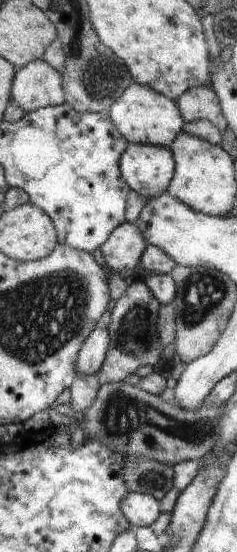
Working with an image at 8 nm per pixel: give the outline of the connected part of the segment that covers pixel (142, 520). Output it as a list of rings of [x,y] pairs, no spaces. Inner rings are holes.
[[[131,492],[121,501],[120,509],[125,518],[135,527],[149,527],[159,516],[160,500],[141,494]]]

